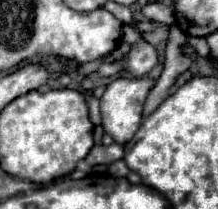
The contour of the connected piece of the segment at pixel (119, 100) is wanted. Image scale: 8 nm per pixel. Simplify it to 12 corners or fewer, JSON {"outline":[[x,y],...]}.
{"outline":[[118,77],[100,99],[102,127],[126,145],[152,81]]}

